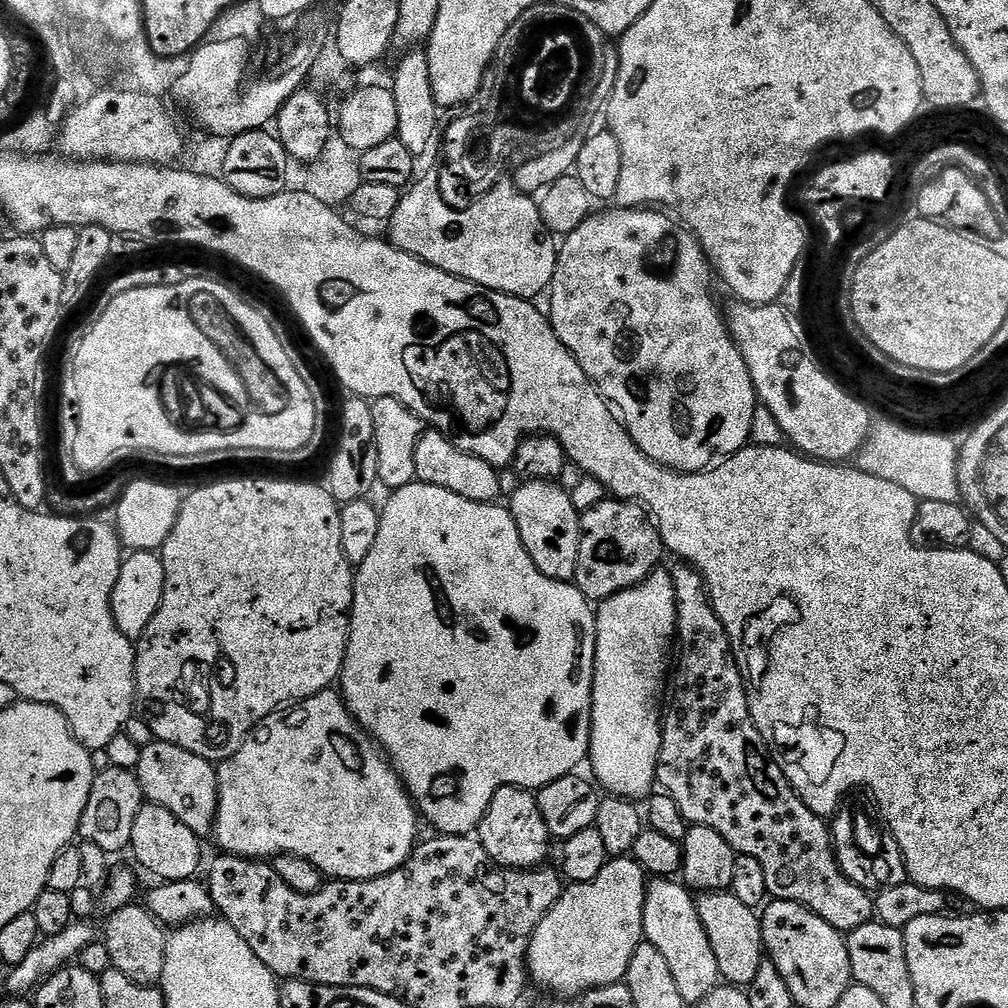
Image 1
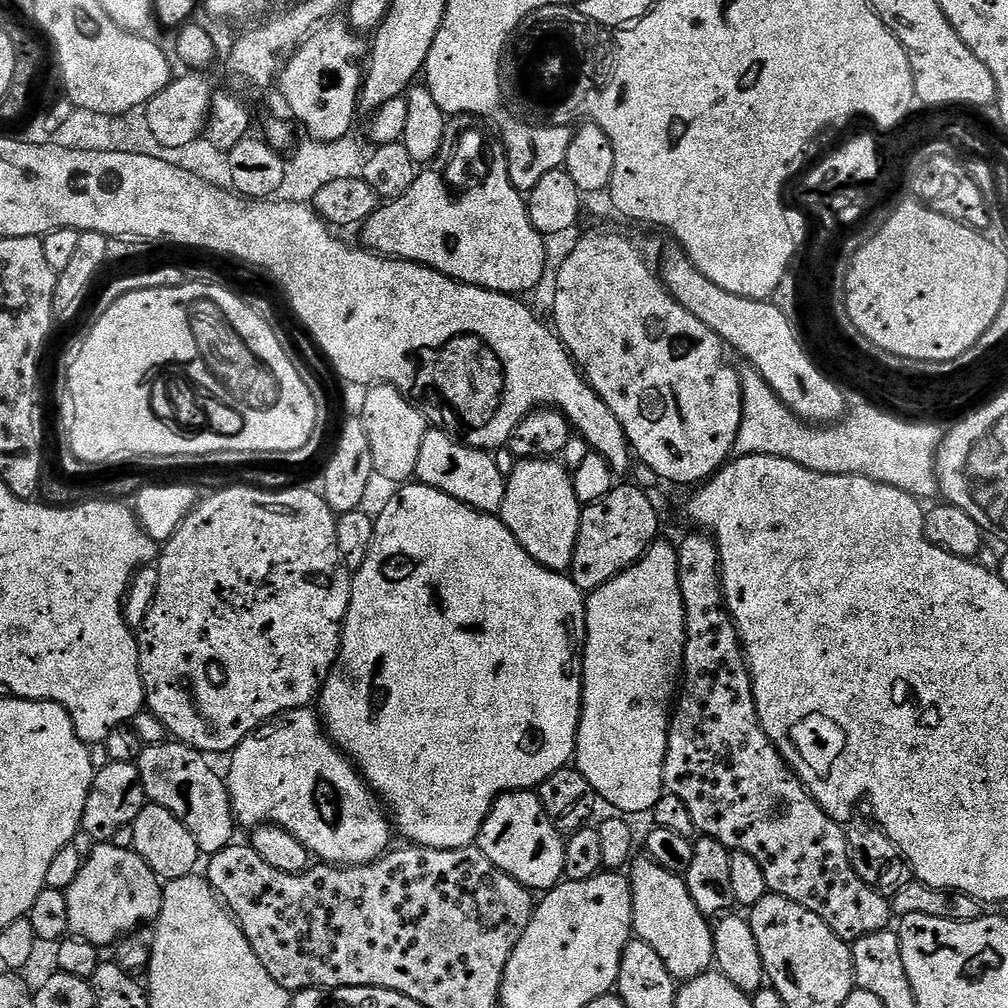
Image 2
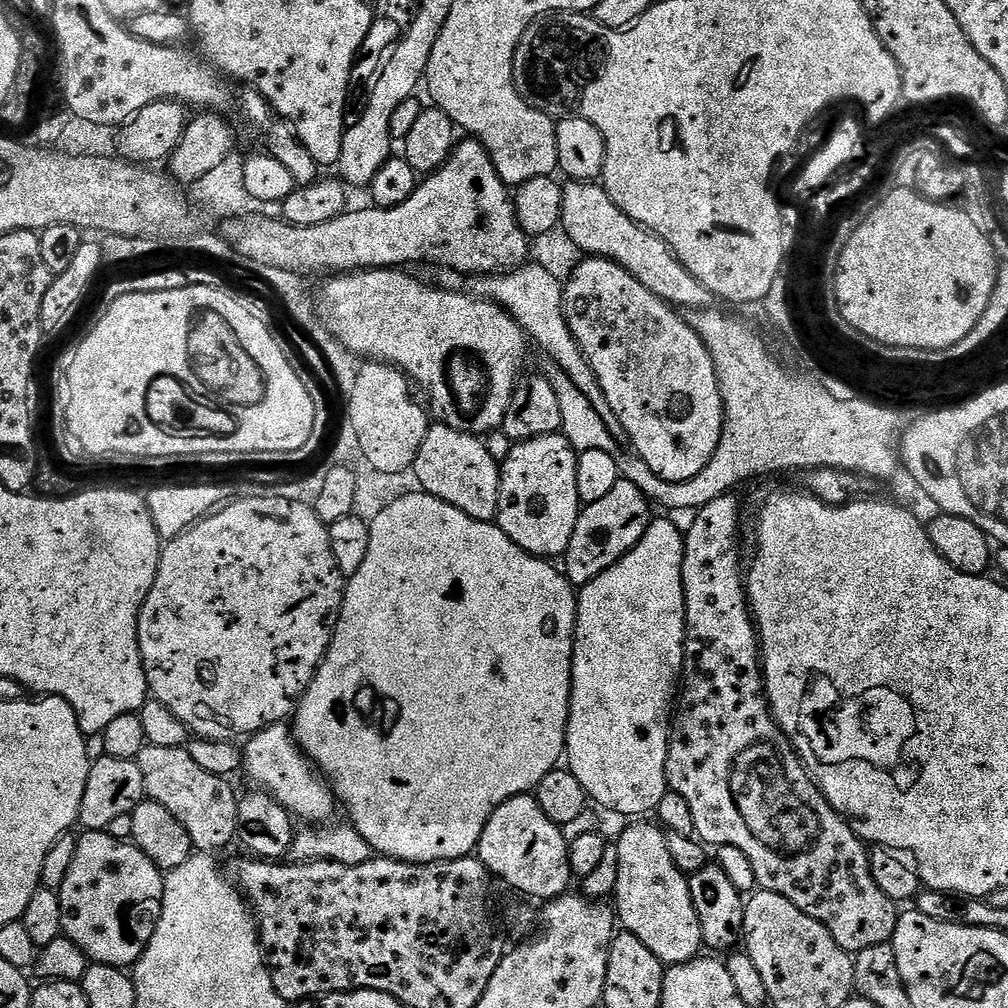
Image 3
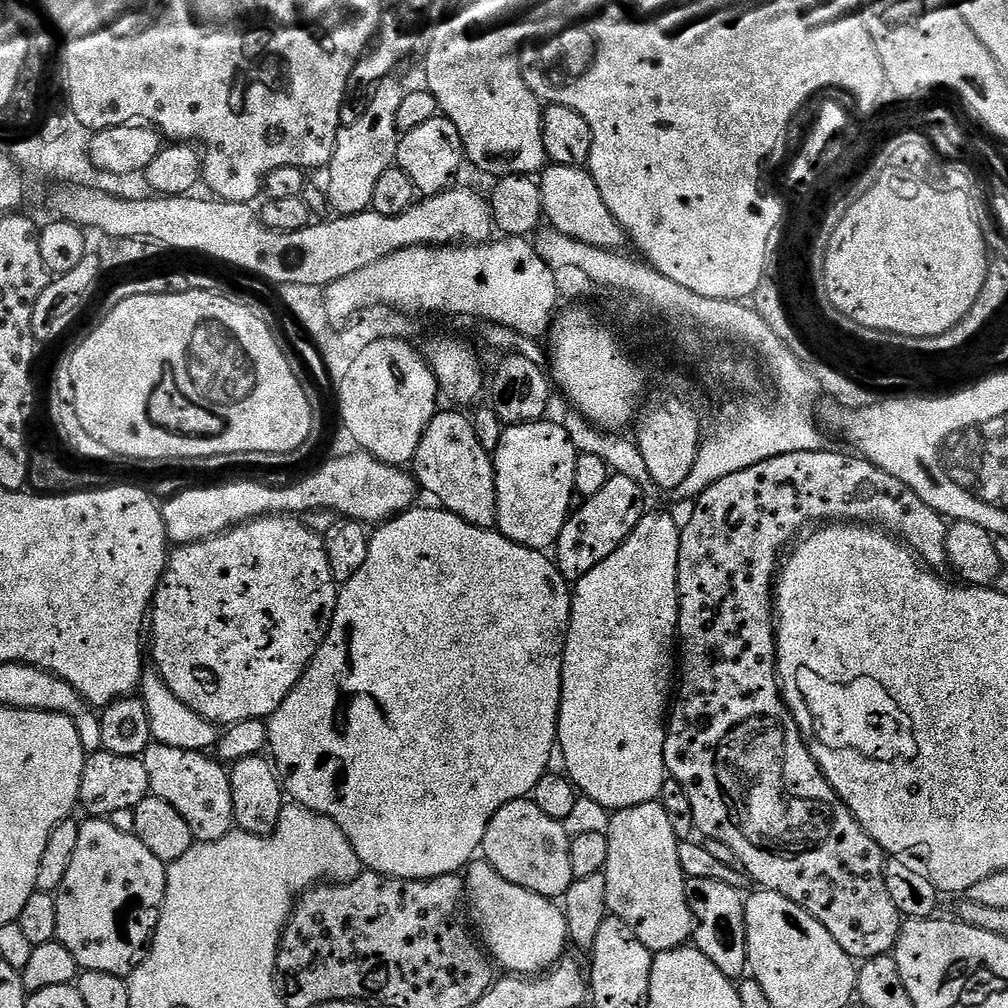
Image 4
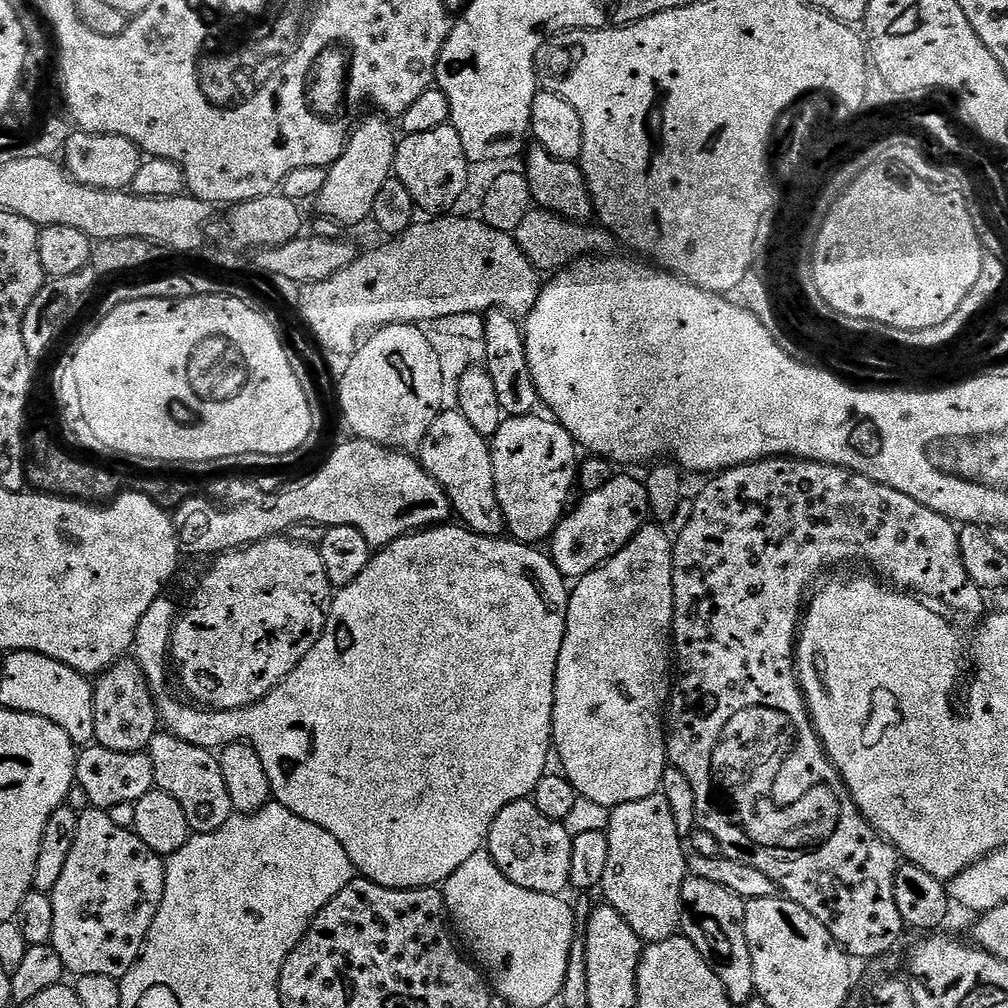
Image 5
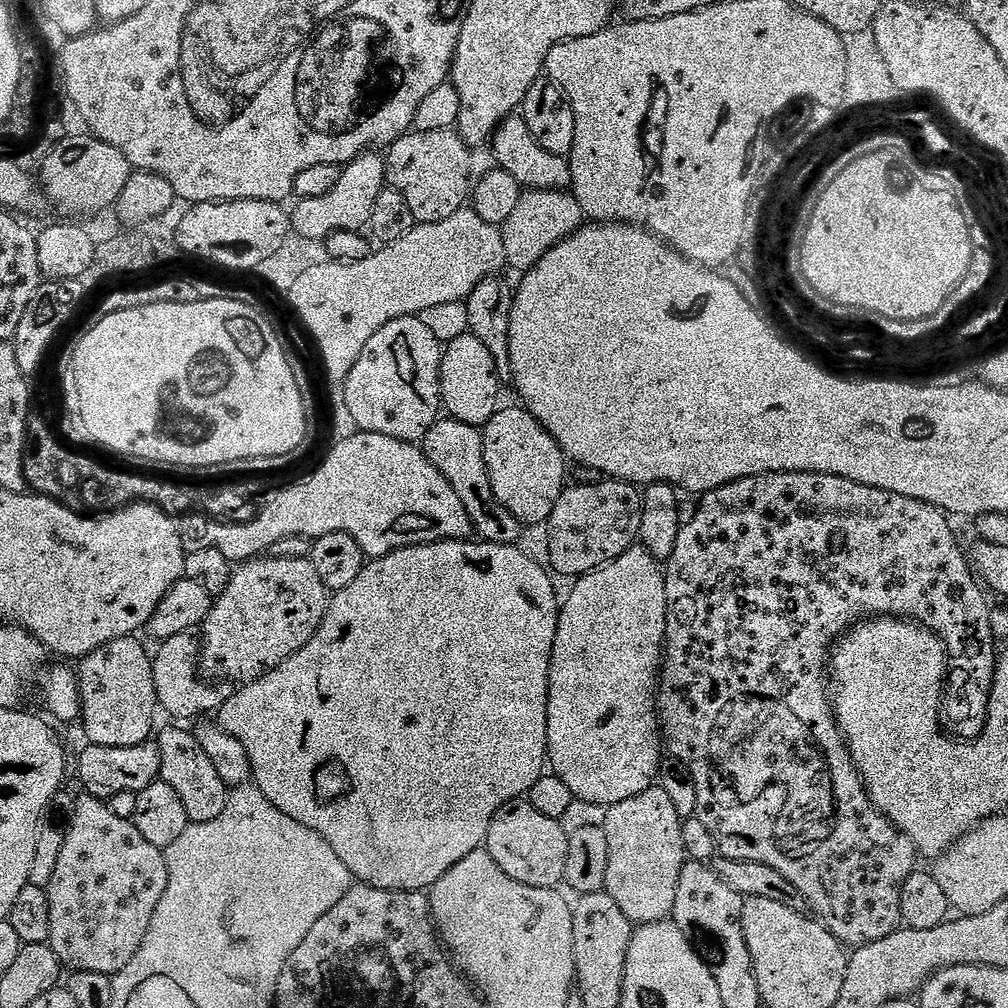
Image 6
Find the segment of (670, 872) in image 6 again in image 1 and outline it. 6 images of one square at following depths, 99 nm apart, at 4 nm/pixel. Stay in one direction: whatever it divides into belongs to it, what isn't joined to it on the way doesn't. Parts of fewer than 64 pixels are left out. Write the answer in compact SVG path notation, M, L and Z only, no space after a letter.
M656 878L649 883L644 907L644 939L666 958L685 1005L698 1006L715 988L721 987L710 938L706 938L706 930L698 918L693 893L683 883L672 878Z

